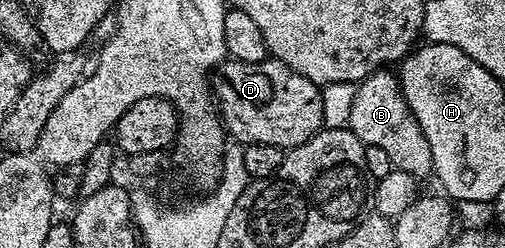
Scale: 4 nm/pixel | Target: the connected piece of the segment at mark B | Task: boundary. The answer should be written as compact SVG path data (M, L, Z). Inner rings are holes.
M393 70L373 71L357 84L348 129L362 143L384 149L395 169L415 177L429 176L434 170L434 162L432 149L428 149L428 137L424 137L416 117L410 112L399 76L390 71Z

